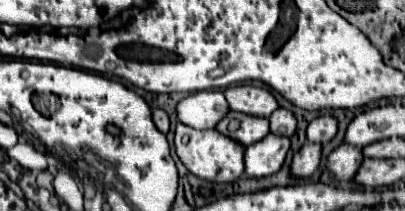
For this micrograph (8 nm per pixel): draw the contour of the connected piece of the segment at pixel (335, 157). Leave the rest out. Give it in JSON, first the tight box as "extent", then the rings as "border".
{"extent":[328,142,364,180],"border":[[[342,142],[336,150],[330,152],[328,168],[338,180],[350,180],[350,178],[354,178],[362,160],[364,160],[364,156],[362,156],[360,146],[352,146],[348,142]]]}

